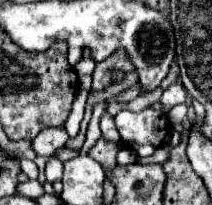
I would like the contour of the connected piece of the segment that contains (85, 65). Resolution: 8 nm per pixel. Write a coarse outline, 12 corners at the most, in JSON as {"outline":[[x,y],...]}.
{"outline":[[84,50],[82,60],[74,70],[78,76],[91,75],[95,62],[90,57],[90,51]]}

